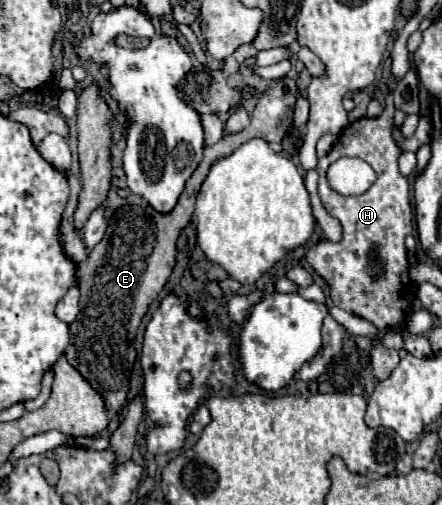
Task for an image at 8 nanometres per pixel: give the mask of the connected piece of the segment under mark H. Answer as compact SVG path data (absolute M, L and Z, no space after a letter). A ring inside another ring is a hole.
M393 89L385 95L385 111L387 117L367 118L362 117L349 125L339 137L333 149L319 159L317 173L319 173L319 197L323 201L323 207L341 221L343 225L343 239L339 243L319 241L319 245L311 247L307 253L307 263L313 267L313 271L325 279L329 285L329 297L333 305L339 309L353 313L361 319L367 319L373 323L379 333L375 337L357 337L351 335L351 339L365 349L371 355L371 367L375 381L385 381L391 375L391 369L399 363L399 355L393 349L387 349L383 345L383 337L389 331L399 331L407 325L407 315L413 309L413 299L417 295L417 285L409 277L409 257L405 247L405 237L413 231L413 213L409 203L409 183L397 169L397 157L401 149L391 139L391 111L393 111ZM345 145L349 147L363 147L363 151L345 151ZM341 157L359 157L367 161L373 171L377 173L375 185L363 195L341 195L333 191L327 183L327 169L331 163L335 163Z

